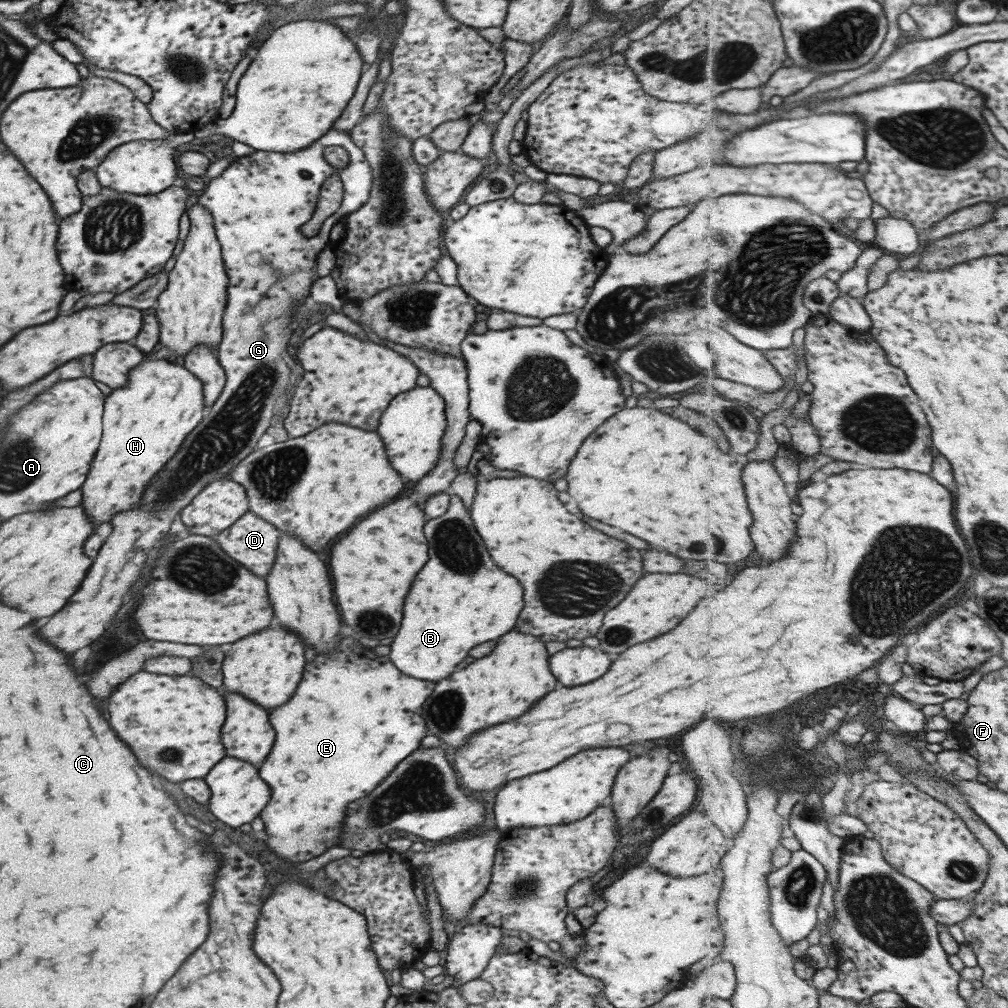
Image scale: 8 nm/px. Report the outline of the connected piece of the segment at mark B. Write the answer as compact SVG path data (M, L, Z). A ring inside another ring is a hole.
M450 494L445 514L425 520L427 524L423 526L423 534L429 546L429 560L417 572L417 578L413 580L413 586L405 596L401 628L393 636L393 642L389 644L389 660L405 676L439 682L457 670L457 664L461 664L461 660L473 646L487 640L495 640L501 634L509 632L517 622L517 616L523 608L523 600L521 600L521 586L515 582L515 578L501 572L489 560L489 554L481 538L477 536L470 514L465 510L459 496Z

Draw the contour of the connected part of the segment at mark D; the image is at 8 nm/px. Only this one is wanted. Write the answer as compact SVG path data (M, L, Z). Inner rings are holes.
M245 512L231 526L221 530L213 536L217 546L235 562L239 562L241 566L245 566L249 572L257 574L257 576L265 577L273 566L275 560L275 548L277 548L277 540L279 540L279 530L273 524L266 520L261 520L259 516L255 516L253 512Z

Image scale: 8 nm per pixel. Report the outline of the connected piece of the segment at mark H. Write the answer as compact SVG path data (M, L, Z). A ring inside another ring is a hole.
M150 351L144 354L141 364L131 368L125 386L104 396L99 448L80 486L80 504L93 529L110 522L117 512L137 508L147 482L173 458L187 434L203 418L206 409L201 385L173 359Z

